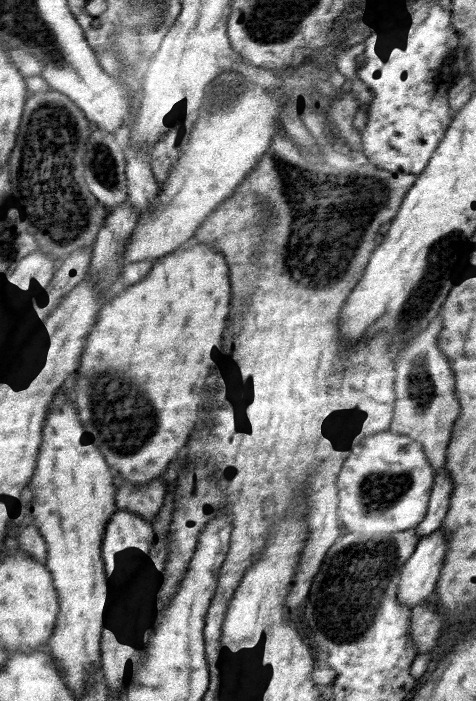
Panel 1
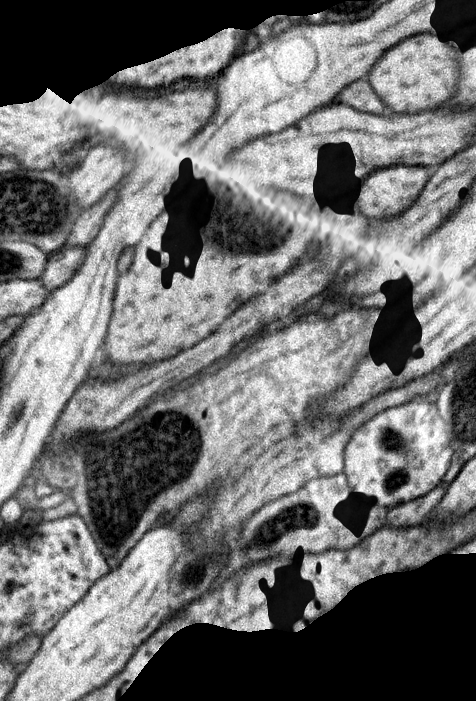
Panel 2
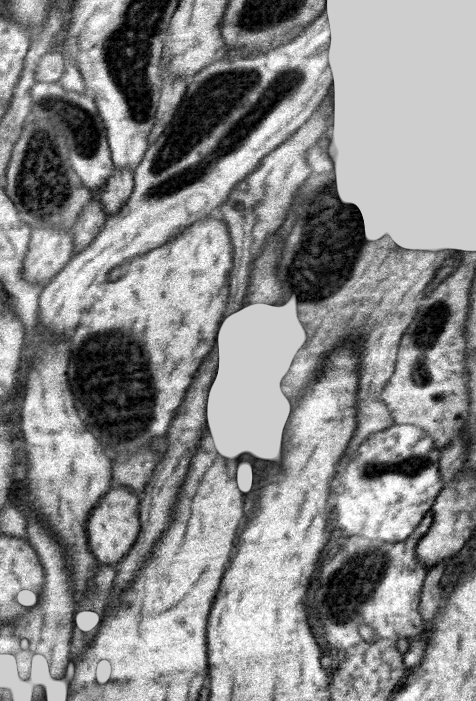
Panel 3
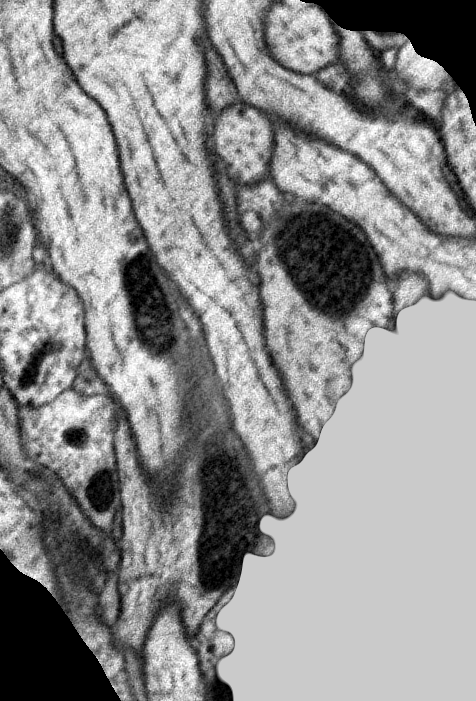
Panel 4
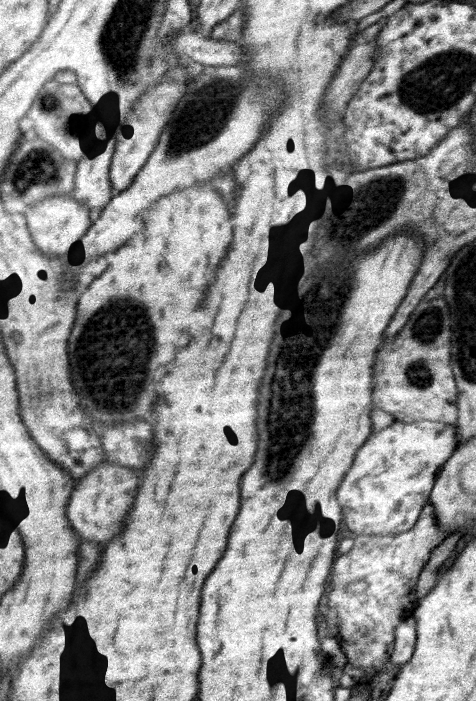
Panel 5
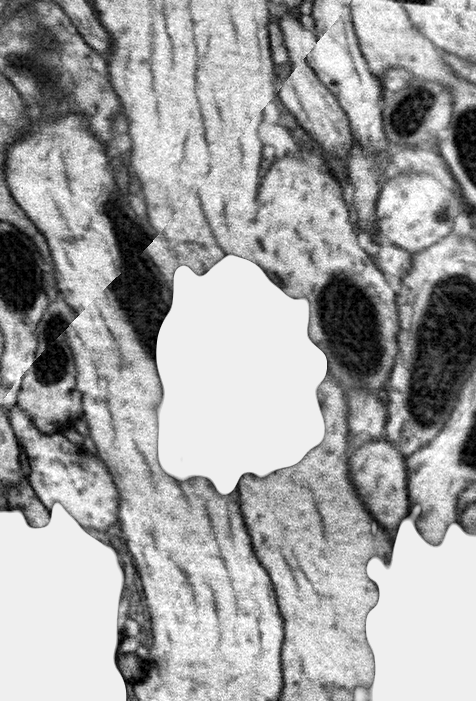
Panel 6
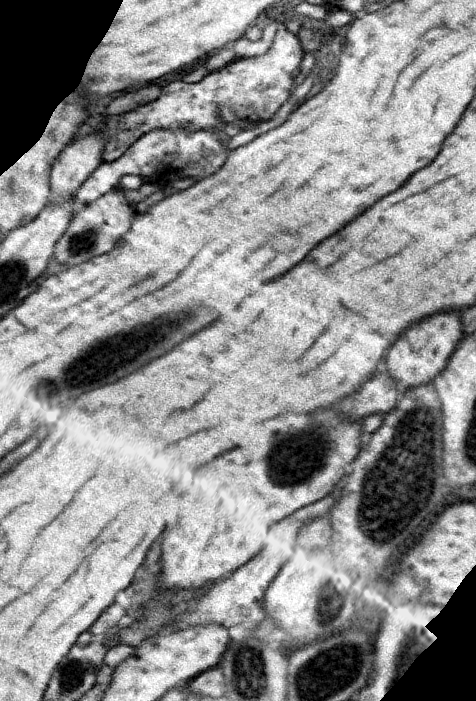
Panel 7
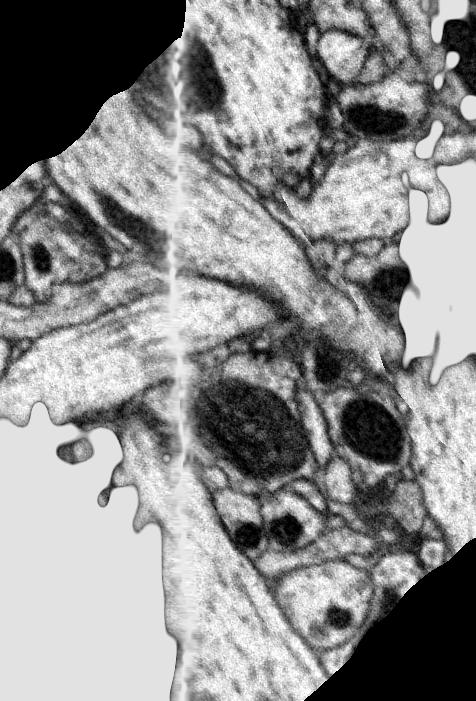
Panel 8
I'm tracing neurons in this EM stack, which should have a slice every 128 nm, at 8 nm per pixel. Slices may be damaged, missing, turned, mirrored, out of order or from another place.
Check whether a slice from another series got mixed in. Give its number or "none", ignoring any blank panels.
8

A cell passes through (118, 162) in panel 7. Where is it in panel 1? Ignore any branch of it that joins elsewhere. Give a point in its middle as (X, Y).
(385, 487)

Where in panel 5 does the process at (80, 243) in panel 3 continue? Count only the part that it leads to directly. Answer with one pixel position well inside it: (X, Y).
(92, 185)

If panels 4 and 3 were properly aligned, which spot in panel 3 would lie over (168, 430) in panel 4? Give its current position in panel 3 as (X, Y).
(342, 329)

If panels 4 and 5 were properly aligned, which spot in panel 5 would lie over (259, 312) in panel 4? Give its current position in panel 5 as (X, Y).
(198, 369)

